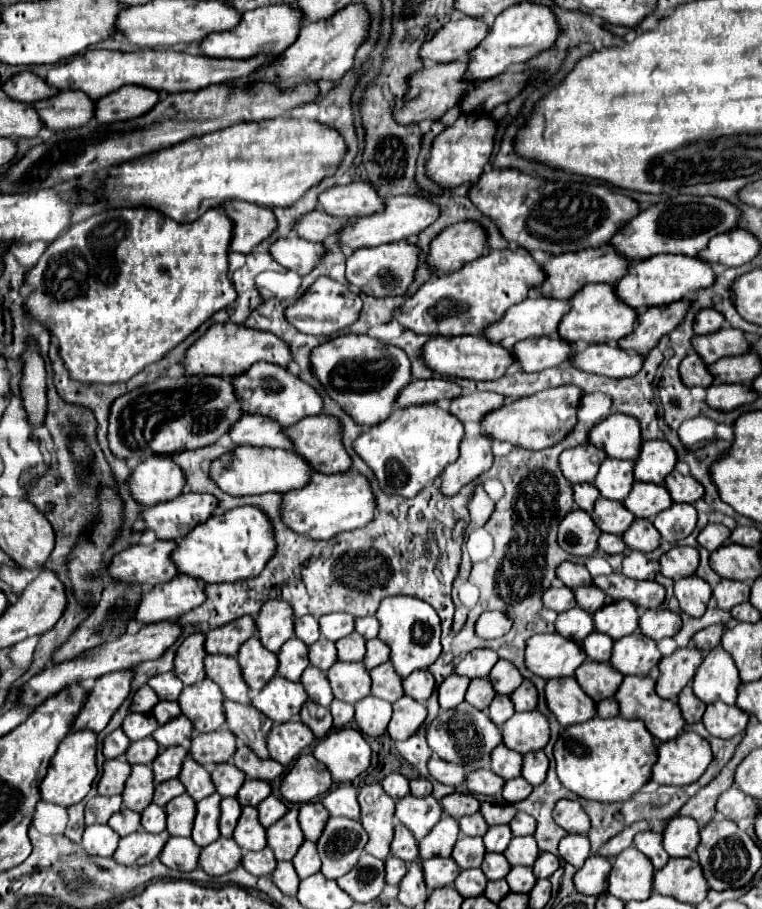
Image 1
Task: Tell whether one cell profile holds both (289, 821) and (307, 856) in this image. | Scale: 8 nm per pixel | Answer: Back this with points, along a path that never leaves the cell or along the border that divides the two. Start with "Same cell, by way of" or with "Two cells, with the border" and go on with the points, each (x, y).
Two cells, with the border (291, 861), (295, 857), (295, 854), (297, 854), (297, 852), (299, 851), (301, 844), (306, 839)

